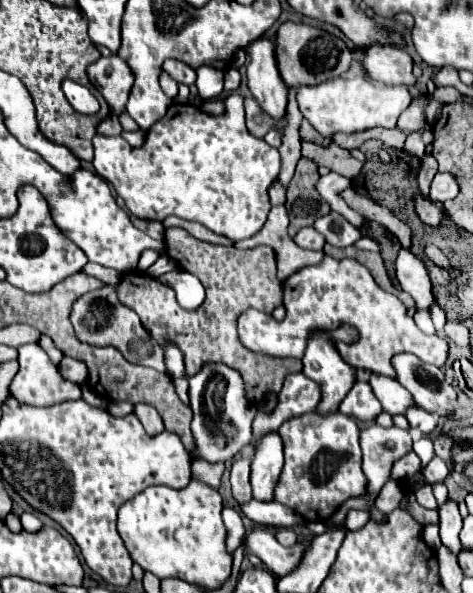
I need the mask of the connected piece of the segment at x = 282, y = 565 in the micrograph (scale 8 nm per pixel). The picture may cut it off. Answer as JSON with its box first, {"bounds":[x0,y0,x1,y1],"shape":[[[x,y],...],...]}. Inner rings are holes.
{"bounds":[244,528,312,576],"shape":[[[256,528],[246,540],[244,540],[244,548],[246,552],[252,552],[256,554],[264,566],[276,574],[276,576],[286,576],[290,574],[292,570],[296,570],[296,566],[302,562],[304,558],[304,552],[310,548],[310,542],[312,542],[312,534],[310,536],[304,536],[302,540],[296,542],[296,546],[282,546],[276,536],[268,530],[260,530]]]}

